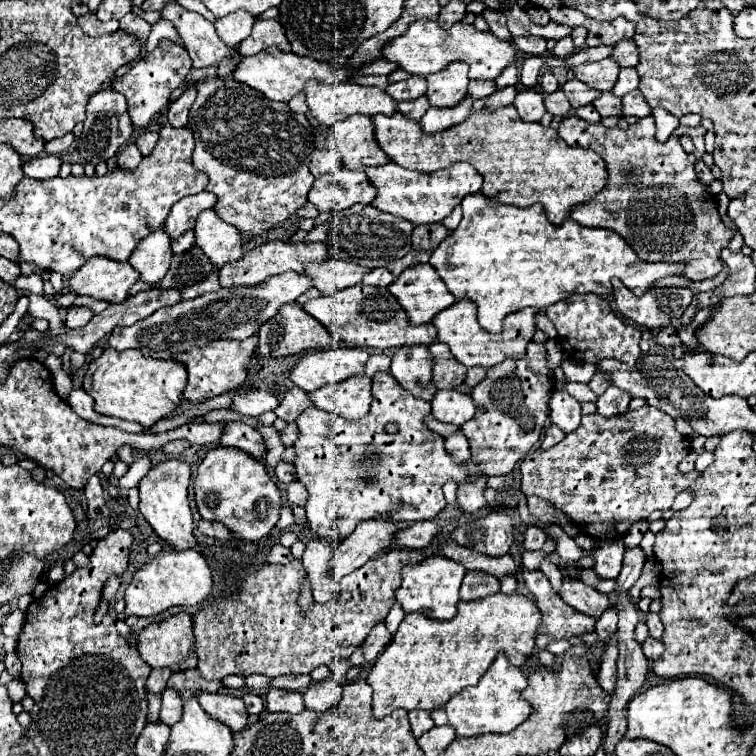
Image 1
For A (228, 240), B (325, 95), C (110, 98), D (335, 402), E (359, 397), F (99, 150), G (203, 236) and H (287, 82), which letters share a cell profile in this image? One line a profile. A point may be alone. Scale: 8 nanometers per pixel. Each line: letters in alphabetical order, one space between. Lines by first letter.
A G
B
C F
D E
H

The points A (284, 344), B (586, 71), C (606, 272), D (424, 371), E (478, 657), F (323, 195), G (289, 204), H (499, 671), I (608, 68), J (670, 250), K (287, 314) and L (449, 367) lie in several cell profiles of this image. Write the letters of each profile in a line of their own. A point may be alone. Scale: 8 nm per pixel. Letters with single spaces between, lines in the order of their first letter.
A K
B I
C
D
E
F
G
H
J
L

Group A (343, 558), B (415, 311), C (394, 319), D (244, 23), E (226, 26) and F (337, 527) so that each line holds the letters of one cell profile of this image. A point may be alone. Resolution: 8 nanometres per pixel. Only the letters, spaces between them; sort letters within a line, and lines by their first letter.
A
B
C
D E
F

